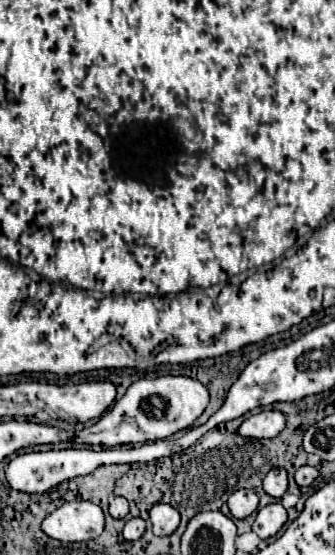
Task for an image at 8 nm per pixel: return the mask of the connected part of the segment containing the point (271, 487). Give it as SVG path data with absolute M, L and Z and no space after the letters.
M271 469L263 479L263 489L267 495L279 499L287 491L287 473L285 469Z

